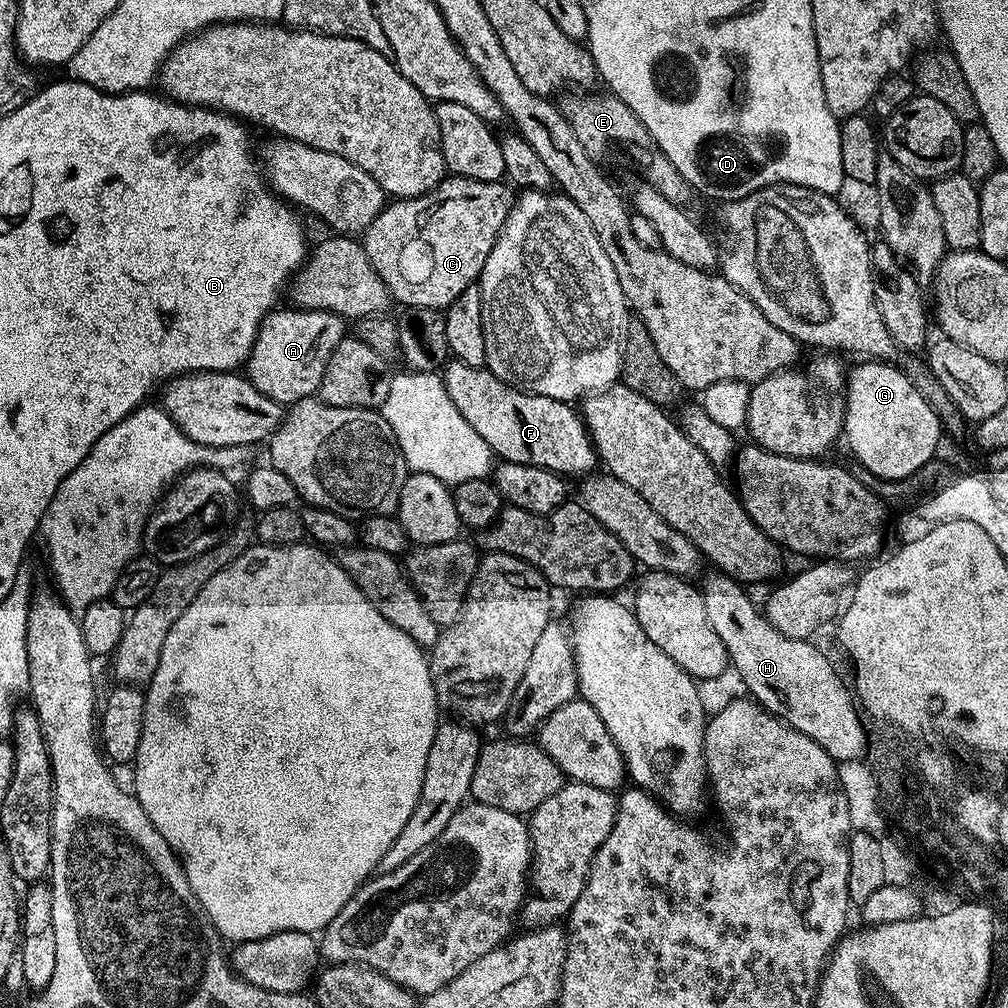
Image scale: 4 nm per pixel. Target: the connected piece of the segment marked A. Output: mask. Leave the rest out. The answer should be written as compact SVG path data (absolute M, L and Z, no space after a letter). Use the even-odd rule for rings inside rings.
M277 307L261 320L256 341L246 361L246 375L249 382L262 394L266 394L266 398L274 398L274 402L278 402L281 406L294 405L319 389L322 374L334 354L334 346L338 346L338 342L342 342L346 335L345 317L322 310L287 307Z

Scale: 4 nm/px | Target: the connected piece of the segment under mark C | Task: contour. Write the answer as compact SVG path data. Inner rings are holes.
M455 174L445 175L444 179L426 194L411 198L393 199L391 203L380 211L378 218L374 218L374 222L370 222L370 226L362 233L362 243L366 250L366 258L370 258L370 266L374 266L374 270L378 270L378 278L382 278L382 282L388 288L389 297L395 303L397 300L400 306L404 308L438 308L447 310L454 302L454 298L458 298L458 294L462 294L462 290L466 290L471 284L479 281L480 271L484 269L486 258L490 258L490 250L494 250L494 242L500 236L500 231L510 214L513 203L513 189L500 180L475 180L474 178L466 178Z

